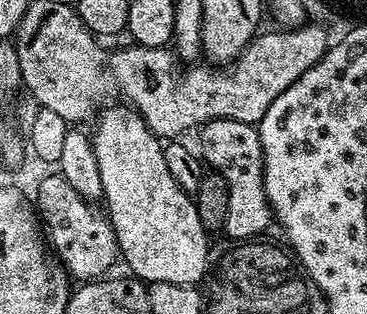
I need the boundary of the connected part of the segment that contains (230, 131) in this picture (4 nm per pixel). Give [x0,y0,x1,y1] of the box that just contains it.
[200,120,272,242]

